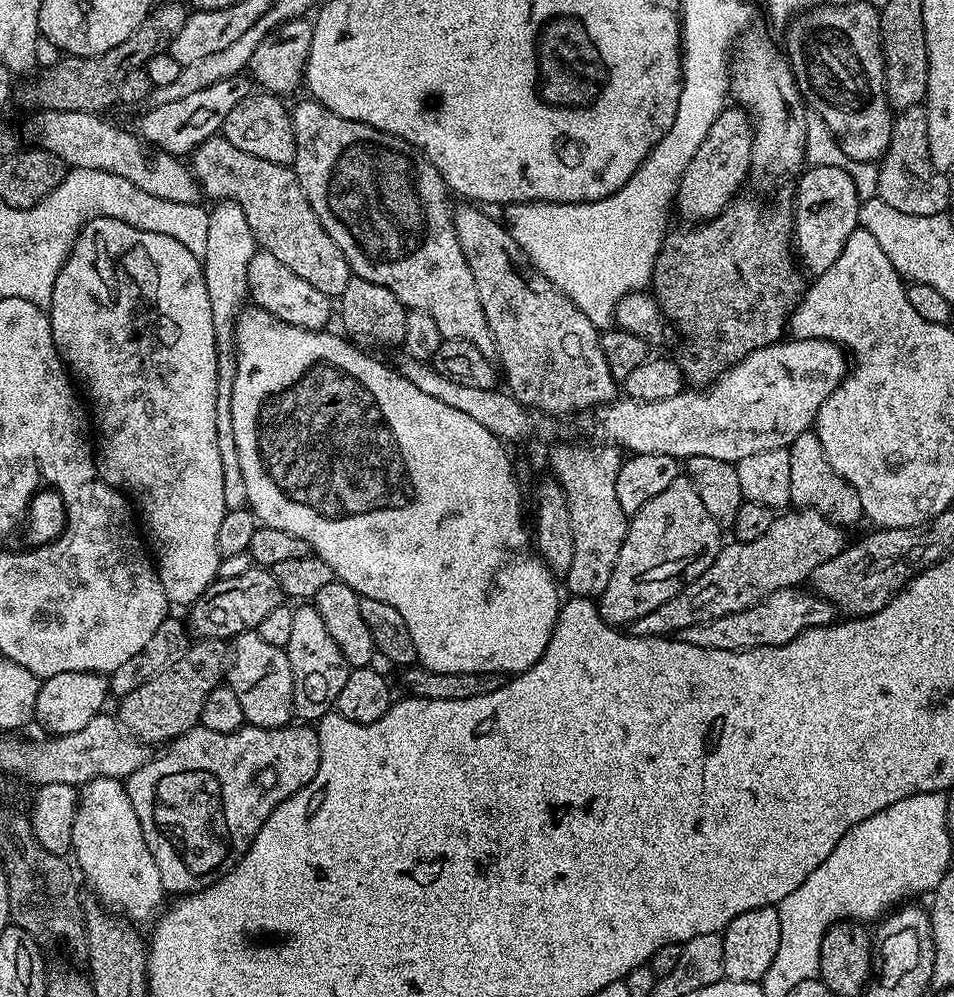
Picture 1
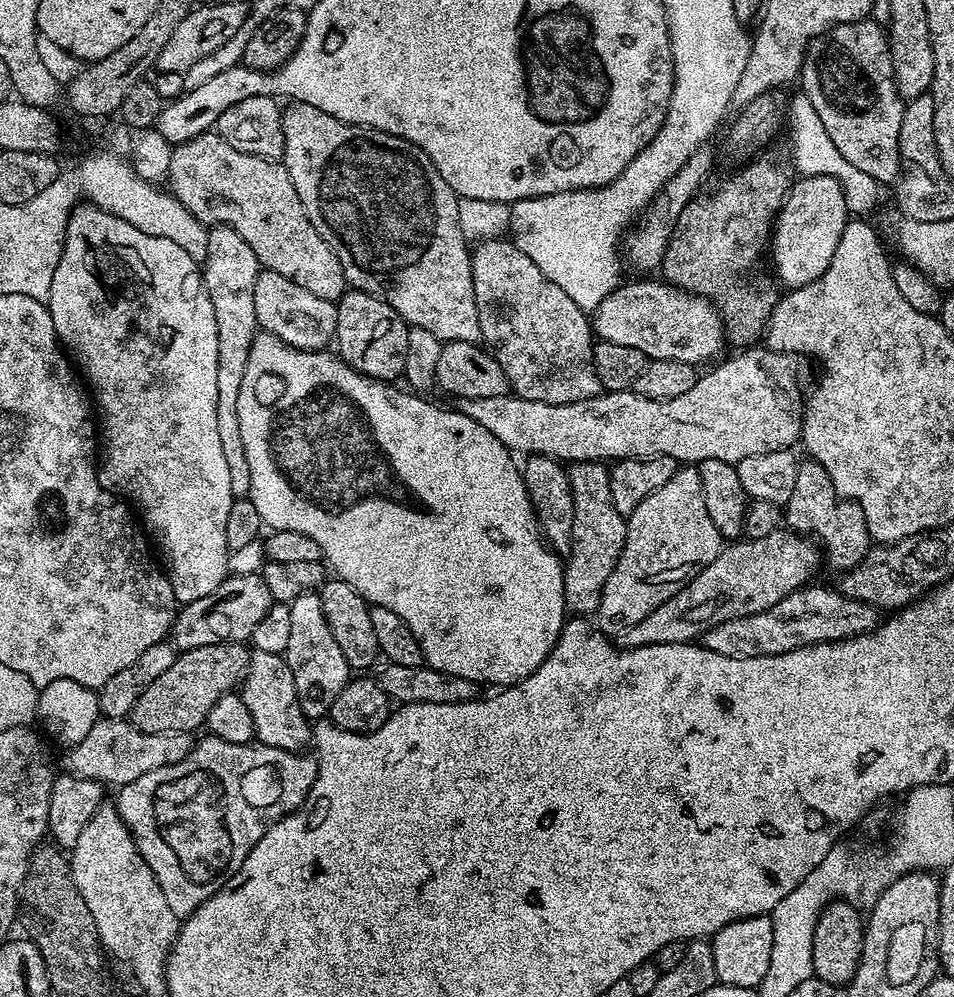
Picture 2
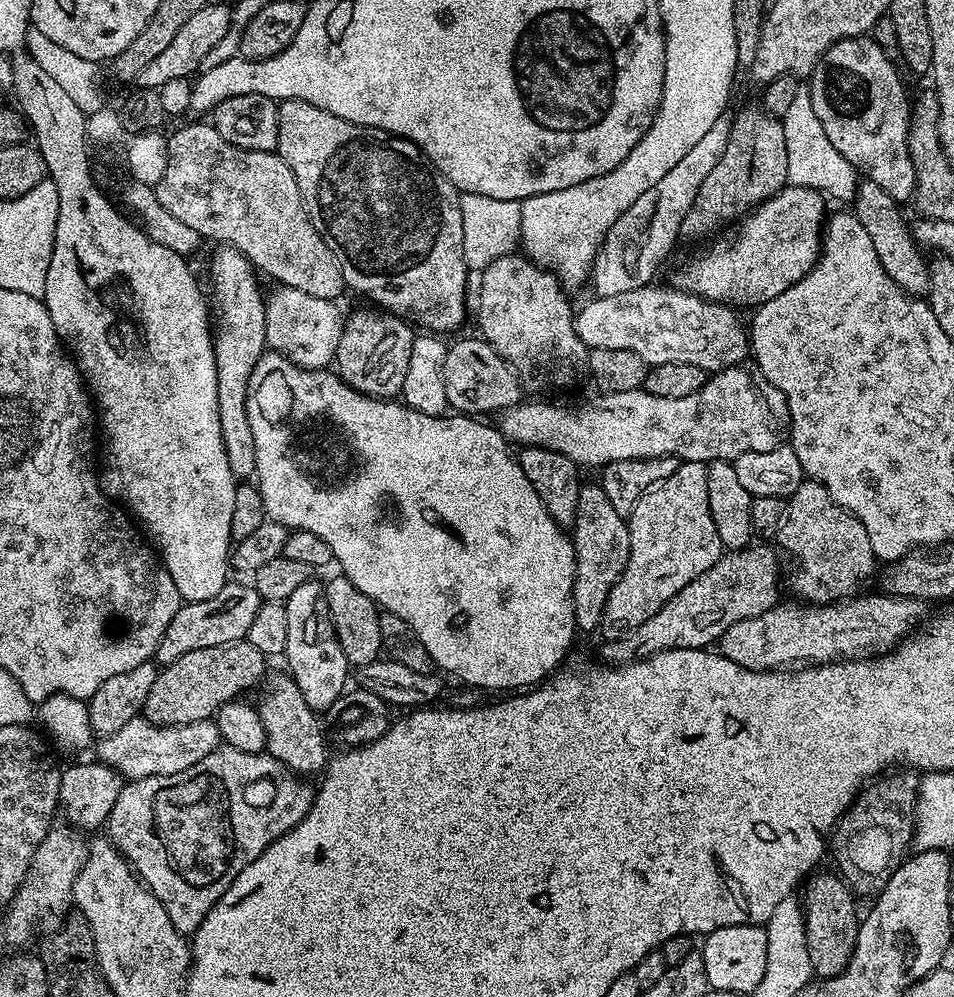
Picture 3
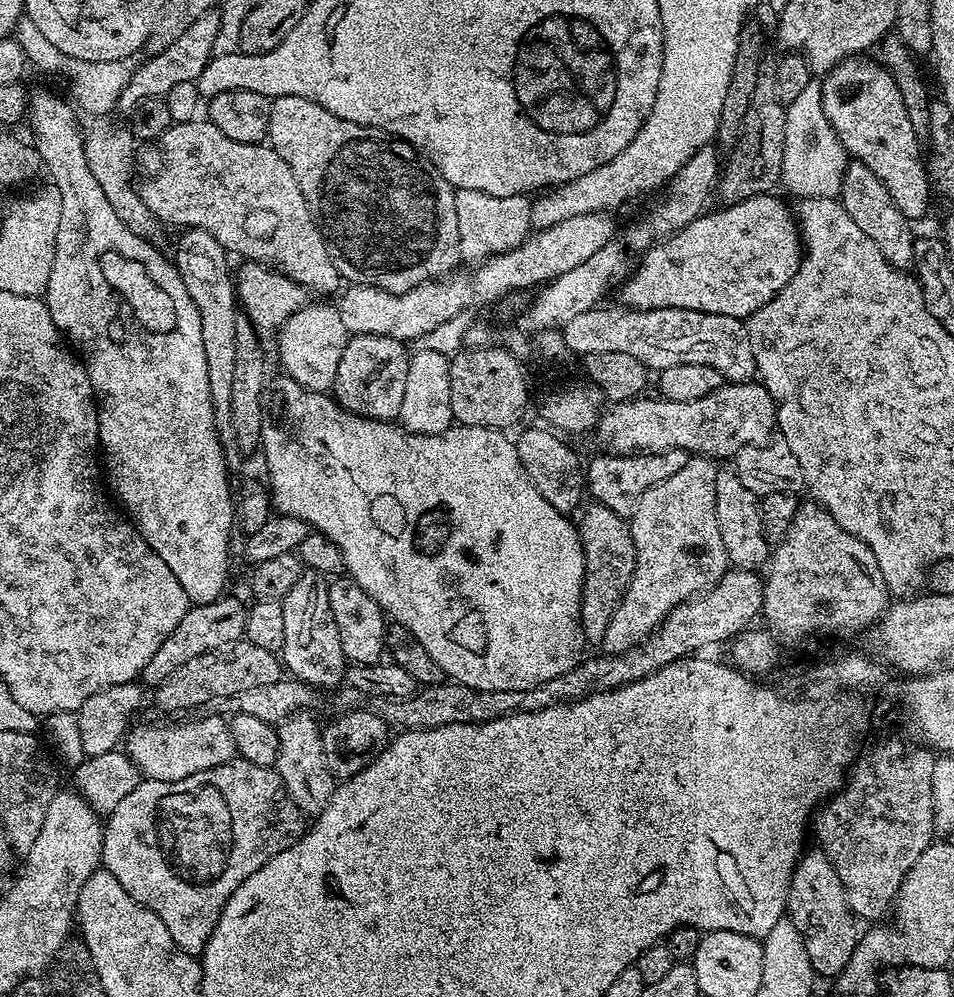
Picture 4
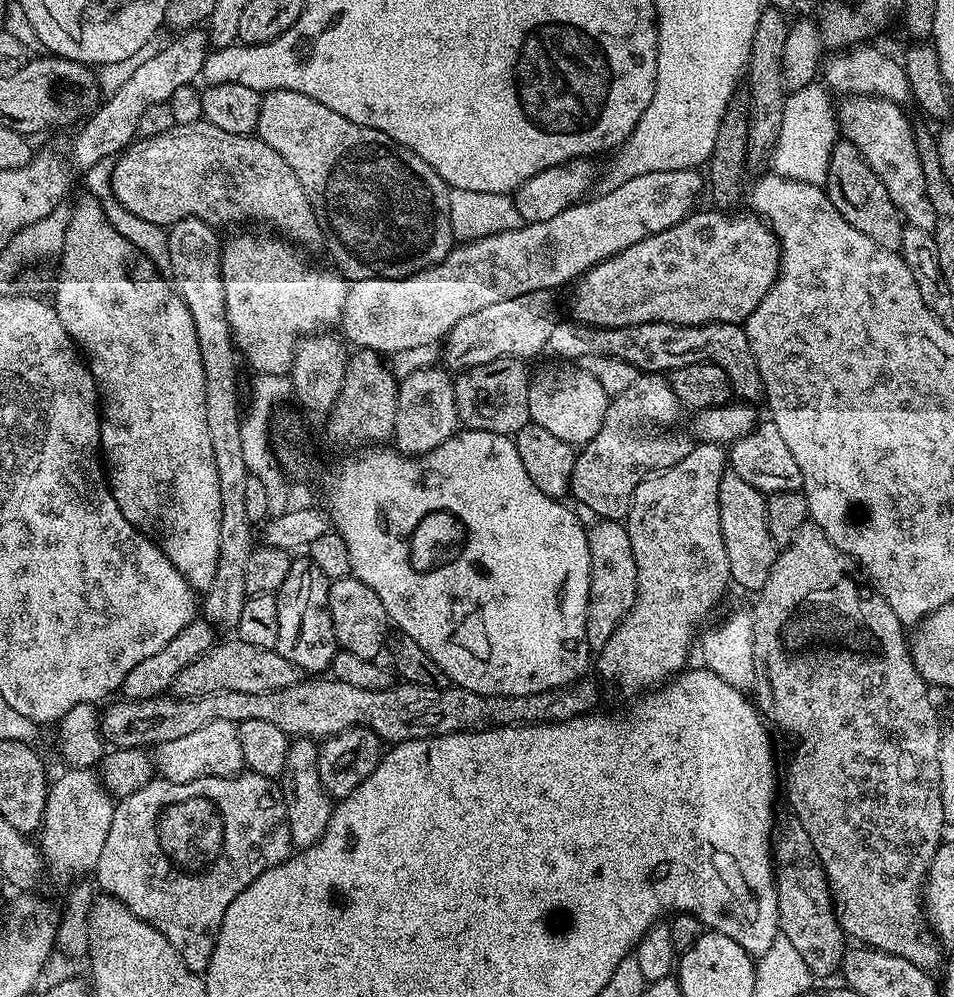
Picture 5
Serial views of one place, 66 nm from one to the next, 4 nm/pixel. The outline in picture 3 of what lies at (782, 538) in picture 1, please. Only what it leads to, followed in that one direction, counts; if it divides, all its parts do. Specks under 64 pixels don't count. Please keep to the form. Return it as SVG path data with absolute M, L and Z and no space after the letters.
M756 542L747 548L725 551L710 570L678 590L678 594L674 594L658 614L650 614L642 626L619 636L617 640L601 643L603 659L609 665L623 666L675 648L708 648L715 645L720 636L734 626L734 622L754 618L775 608L782 600L776 589L780 584L780 564L776 561L777 549L767 548L764 544L767 543Z

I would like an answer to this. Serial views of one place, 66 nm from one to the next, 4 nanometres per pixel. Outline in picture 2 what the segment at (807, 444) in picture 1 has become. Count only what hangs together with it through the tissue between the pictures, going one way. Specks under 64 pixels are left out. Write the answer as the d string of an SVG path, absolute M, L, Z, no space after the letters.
M811 458L801 459L798 463L794 491L790 493L782 520L791 531L814 538L822 549L826 564L837 568L837 573L843 574L849 568L858 566L858 562L862 562L862 558L868 553L870 537L862 506L838 495L834 490L834 482L830 482L830 474L826 474L820 463Z

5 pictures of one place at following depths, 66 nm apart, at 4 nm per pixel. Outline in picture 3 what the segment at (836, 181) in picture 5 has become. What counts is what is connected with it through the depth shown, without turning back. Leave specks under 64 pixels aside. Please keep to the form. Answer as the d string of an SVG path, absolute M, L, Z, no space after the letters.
M863 179L857 185L856 197L852 201L852 212L870 236L883 270L902 291L910 296L922 298L929 290L928 260L916 243L910 224L907 224L898 208L899 203L890 198L877 183Z

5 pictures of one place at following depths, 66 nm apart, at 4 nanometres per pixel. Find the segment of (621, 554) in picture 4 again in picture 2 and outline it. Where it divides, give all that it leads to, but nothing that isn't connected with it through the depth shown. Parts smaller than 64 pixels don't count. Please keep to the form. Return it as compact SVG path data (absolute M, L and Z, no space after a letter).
M581 460L568 468L570 486L574 494L574 534L572 552L564 566L564 606L569 613L585 618L591 617L602 602L602 590L606 578L614 570L622 554L628 525L626 517L614 510L610 498L609 465L595 460Z

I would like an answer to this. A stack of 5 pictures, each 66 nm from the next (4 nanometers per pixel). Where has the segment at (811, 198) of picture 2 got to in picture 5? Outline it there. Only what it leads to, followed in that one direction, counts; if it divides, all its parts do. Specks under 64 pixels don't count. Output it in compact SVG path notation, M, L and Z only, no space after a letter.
M719 210L712 212L693 211L682 222L670 226L670 230L662 230L650 238L642 238L642 242L634 242L634 246L626 246L617 256L609 260L603 260L601 264L595 264L588 269L579 280L575 281L572 292L572 313L571 319L575 323L585 325L589 328L625 328L626 326L638 326L650 322L666 322L667 324L739 324L743 325L750 314L766 298L770 286L774 286L776 276L780 273L780 244L771 228L755 214L748 216L736 216L740 214L729 214Z

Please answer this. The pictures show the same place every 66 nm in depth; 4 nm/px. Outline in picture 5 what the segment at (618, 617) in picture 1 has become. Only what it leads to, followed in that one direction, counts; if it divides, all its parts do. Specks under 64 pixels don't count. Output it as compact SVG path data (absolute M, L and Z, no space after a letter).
M697 443L690 450L690 454L686 454L686 458L682 458L682 462L678 462L674 466L670 466L664 472L657 472L647 476L638 486L638 490L634 490L634 498L632 505L628 511L626 527L630 534L630 546L634 546L634 562L638 566L638 590L634 598L634 606L626 614L626 618L622 618L622 622L614 630L614 634L610 634L610 638L598 650L597 658L594 660L594 668L597 668L602 675L608 680L616 683L616 688L624 696L632 696L628 698L636 698L641 694L647 694L673 679L677 674L685 671L686 665L689 663L688 651L692 648L692 635L696 632L696 627L703 620L704 615L719 602L724 596L724 591L730 588L732 575L730 574L730 566L726 562L726 542L722 542L722 522L718 518L718 482L722 482L722 474L726 470L726 452L721 445Z

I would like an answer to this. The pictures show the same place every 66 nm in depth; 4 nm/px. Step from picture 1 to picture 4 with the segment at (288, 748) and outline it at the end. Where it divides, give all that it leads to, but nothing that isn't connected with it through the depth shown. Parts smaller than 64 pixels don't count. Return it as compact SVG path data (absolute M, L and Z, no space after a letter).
M234 758L222 766L214 766L211 775L216 776L216 796L214 793L208 792L210 776L207 772L190 774L190 778L182 778L182 782L141 779L140 785L130 794L126 794L126 798L122 798L122 802L118 802L118 806L114 806L114 810L107 816L106 823L103 825L103 867L110 874L114 874L114 878L118 878L118 882L122 882L122 890L126 890L126 894L130 894L130 898L134 898L136 904L158 914L158 918L162 918L166 930L170 930L170 938L174 938L174 942L182 951L195 957L199 957L203 953L206 942L218 922L220 911L226 906L230 894L234 894L234 890L238 890L238 886L242 886L242 882L246 882L246 878L250 878L250 874L262 870L262 866L266 866L266 862L270 862L270 858L274 858L274 854L282 854L282 850L289 848L306 828L305 821L284 789L282 778L276 773L275 767L267 768L258 766L249 760Z

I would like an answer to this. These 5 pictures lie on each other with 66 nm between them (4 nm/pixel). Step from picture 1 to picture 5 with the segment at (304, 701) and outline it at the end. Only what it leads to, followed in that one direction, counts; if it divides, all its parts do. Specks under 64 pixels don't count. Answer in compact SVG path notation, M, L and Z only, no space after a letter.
M311 558L293 559L290 574L282 582L275 598L278 602L278 642L276 651L282 654L304 674L324 674L332 667L338 645L334 634L334 622L328 605L328 576Z

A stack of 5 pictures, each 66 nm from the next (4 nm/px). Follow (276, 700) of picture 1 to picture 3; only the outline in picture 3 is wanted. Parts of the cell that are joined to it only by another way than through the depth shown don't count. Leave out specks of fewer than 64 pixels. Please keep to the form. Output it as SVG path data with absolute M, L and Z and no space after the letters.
M283 671L276 672L263 681L264 700L258 704L258 711L262 718L262 726L266 726L266 749L269 756L282 762L286 767L309 778L315 774L323 773L329 759L328 744L324 741L325 725L321 717L310 706L306 706L306 698L302 698L302 690L293 682L291 675Z

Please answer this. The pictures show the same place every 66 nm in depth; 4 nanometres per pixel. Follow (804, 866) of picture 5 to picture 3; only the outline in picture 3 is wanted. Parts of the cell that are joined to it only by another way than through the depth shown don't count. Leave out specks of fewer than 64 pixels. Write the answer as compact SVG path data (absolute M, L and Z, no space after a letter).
M832 871L833 873L819 872L809 875L803 885L805 888L804 896L802 895L802 907L806 950L812 972L817 977L827 978L849 971L848 963L854 954L862 916L861 913L856 913L857 897L851 887L835 871Z

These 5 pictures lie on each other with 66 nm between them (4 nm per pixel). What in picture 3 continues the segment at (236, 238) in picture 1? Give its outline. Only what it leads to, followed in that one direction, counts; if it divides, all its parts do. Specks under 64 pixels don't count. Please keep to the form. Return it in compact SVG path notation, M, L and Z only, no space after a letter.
M220 246L215 249L217 252L212 256L212 288L216 291L216 300L220 303L220 328L218 324L218 331L214 336L214 343L216 345L216 373L218 374L218 422L222 422L222 442L226 446L226 462L230 462L230 470L232 475L236 477L237 481L244 482L249 478L255 477L256 474L256 459L254 458L254 434L250 434L250 418L246 414L246 398L248 397L248 387L250 386L250 376L254 374L254 366L258 366L258 358L262 358L268 348L266 342L266 314L264 313L264 306L266 303L265 293L260 293L260 284L258 273L253 268L252 263L238 251L236 248L229 248L227 246Z

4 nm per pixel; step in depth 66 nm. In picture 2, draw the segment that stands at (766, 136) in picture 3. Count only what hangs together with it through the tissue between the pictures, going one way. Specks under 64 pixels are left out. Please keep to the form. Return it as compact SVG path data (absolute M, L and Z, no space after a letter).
M759 155L749 159L738 170L724 176L716 184L713 192L701 191L678 214L678 222L668 239L664 260L659 271L672 272L666 276L667 283L695 296L705 296L720 312L720 321L724 324L724 335L729 345L737 344L737 349L743 350L765 335L768 319L774 310L778 299L777 285L771 275L763 276L756 267L760 264L760 255L765 255L770 244L776 217L784 204L784 197L792 187L793 177L772 158Z

